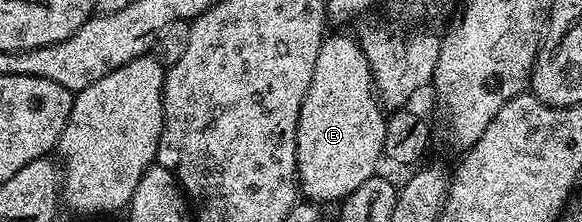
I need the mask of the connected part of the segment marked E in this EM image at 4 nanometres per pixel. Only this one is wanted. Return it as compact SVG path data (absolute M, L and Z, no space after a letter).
M326 36L319 47L319 59L315 59L315 75L311 75L311 87L303 99L297 124L297 183L302 198L326 203L340 202L355 187L367 183L378 172L377 164L383 161L385 152L385 118L383 106L377 100L369 60L360 44L352 36Z

